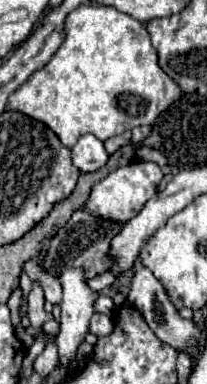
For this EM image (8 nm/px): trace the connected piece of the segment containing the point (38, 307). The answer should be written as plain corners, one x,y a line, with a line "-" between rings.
38,283
32,285
32,291
28,295
28,319
30,325
38,331
38,337
46,337
46,333
42,333
42,325
50,319
50,313
44,311
44,293

